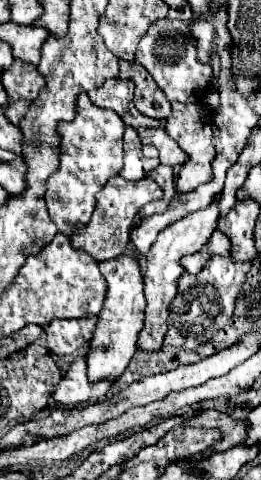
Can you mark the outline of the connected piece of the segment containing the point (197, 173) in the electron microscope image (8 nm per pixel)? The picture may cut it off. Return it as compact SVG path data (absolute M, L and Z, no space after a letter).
M174 101L172 103L172 113L166 119L166 133L178 141L178 145L188 153L188 161L182 165L180 175L176 179L178 185L178 193L188 193L194 191L198 185L208 183L212 179L212 161L216 157L216 149L212 145L212 123L210 123L210 109L198 103L180 103Z

